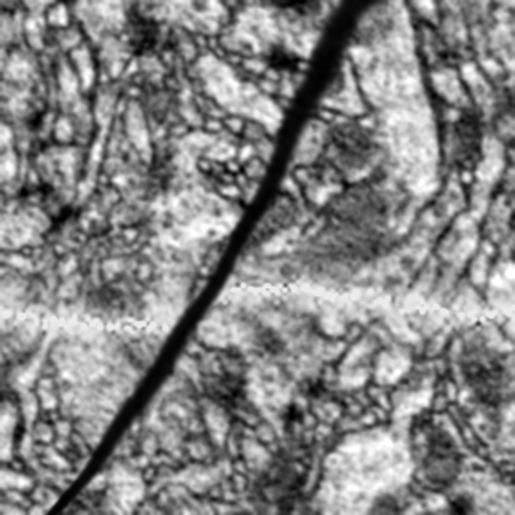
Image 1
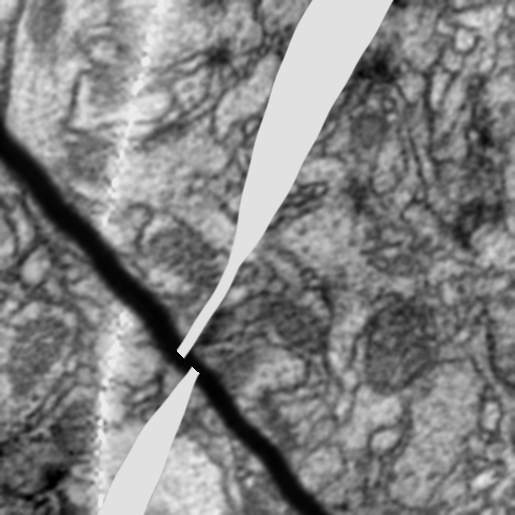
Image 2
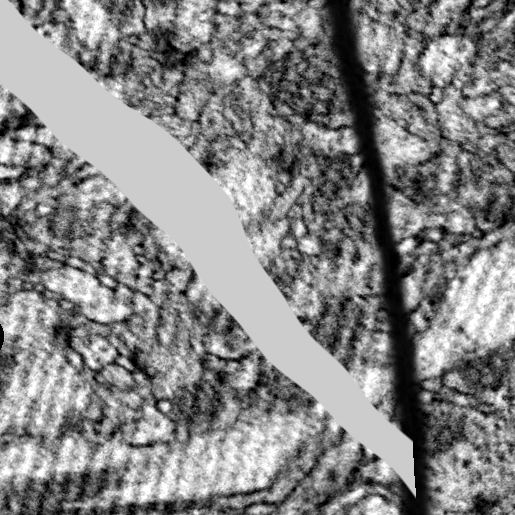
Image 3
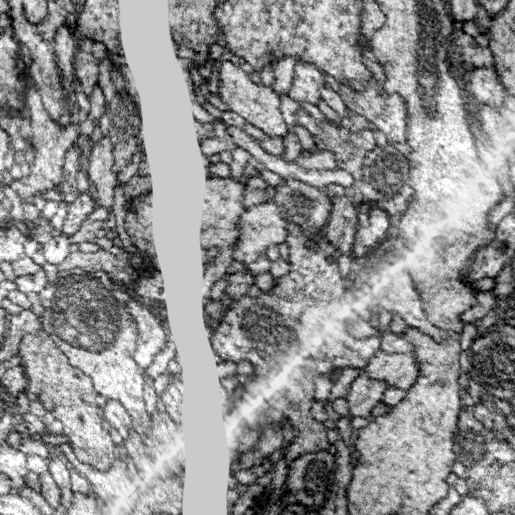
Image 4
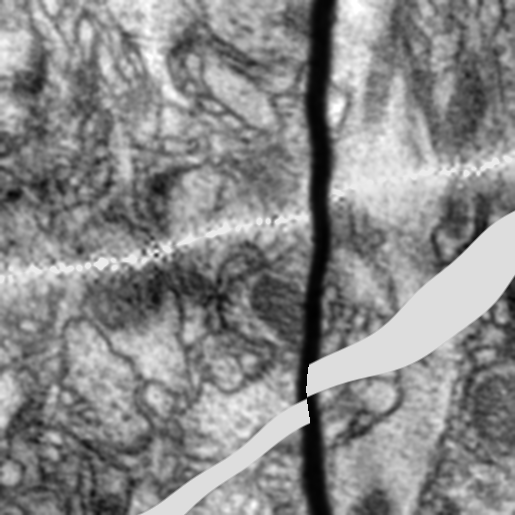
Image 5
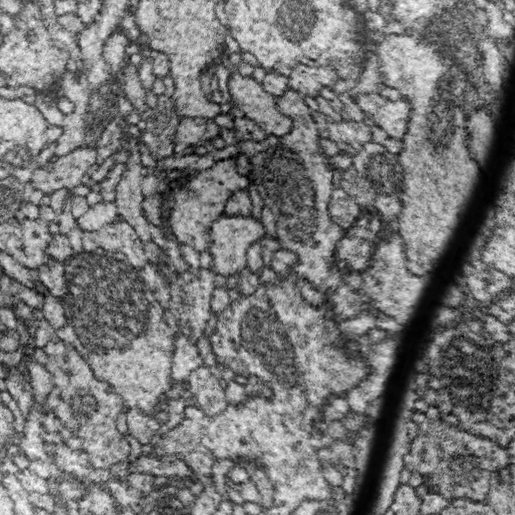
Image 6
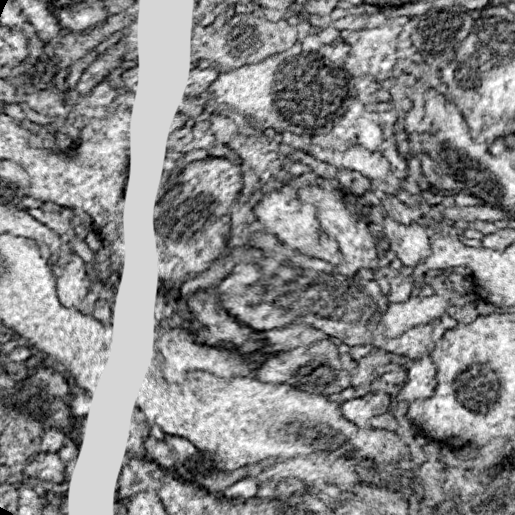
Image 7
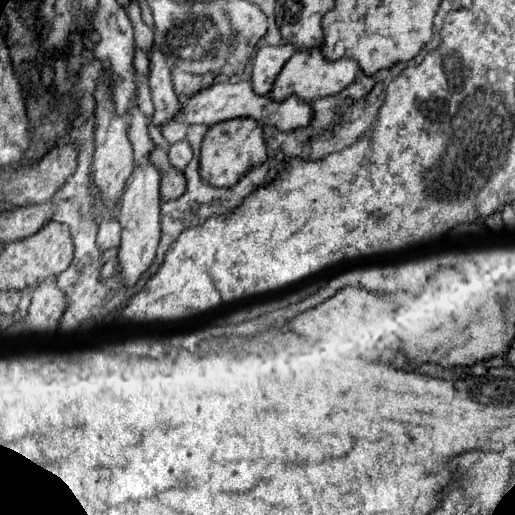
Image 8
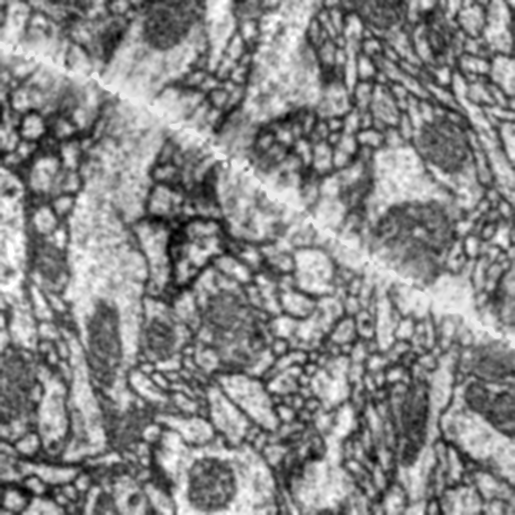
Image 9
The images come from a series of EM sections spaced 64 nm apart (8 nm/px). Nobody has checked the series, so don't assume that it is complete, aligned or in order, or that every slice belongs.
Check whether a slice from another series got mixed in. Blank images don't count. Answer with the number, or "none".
8

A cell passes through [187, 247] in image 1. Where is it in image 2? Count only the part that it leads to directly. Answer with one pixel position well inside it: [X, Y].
[329, 238]

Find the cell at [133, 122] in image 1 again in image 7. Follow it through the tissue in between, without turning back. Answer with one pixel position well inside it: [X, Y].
[374, 166]

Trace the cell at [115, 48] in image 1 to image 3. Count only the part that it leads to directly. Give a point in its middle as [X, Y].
[9, 194]

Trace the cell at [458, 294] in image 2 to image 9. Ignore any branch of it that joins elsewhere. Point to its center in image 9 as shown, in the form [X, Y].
[455, 259]

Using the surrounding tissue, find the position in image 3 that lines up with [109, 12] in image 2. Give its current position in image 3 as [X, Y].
[61, 438]

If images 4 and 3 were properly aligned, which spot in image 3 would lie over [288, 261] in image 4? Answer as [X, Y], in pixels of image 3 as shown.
[299, 256]

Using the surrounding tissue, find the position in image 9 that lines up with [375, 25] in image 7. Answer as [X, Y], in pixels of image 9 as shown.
[475, 293]

